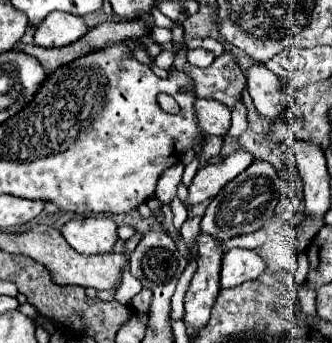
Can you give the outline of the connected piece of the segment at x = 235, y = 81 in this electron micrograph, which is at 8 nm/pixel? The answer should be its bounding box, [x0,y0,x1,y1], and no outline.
[173,49,245,109]

